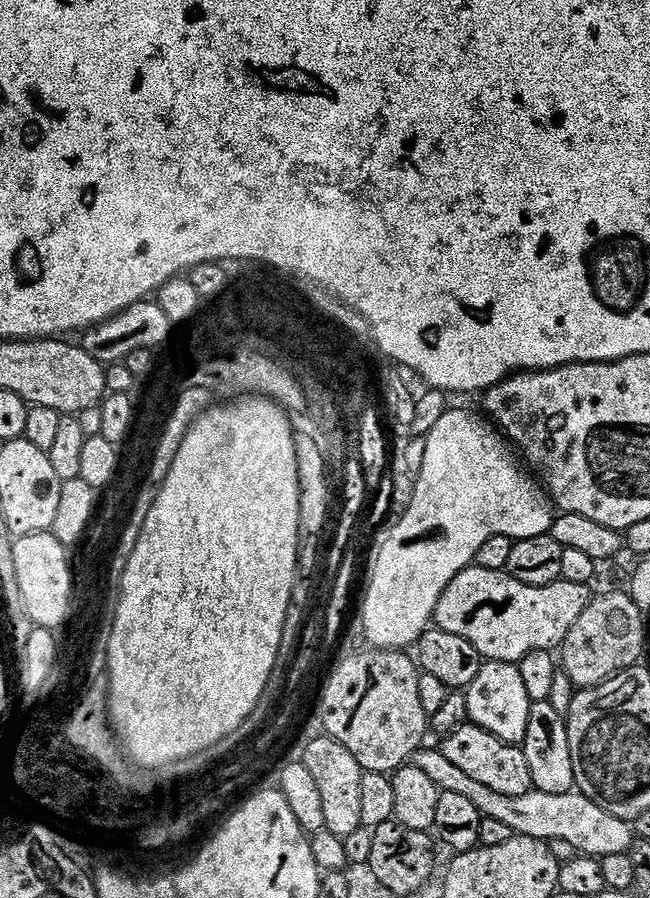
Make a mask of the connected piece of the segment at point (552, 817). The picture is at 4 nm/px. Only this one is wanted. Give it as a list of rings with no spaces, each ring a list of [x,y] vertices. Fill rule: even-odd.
[[[424,746],[417,751],[414,757],[414,767],[422,770],[430,782],[434,782],[441,792],[453,792],[463,794],[470,798],[478,809],[481,817],[489,816],[506,826],[510,826],[513,834],[529,836],[535,840],[551,842],[561,840],[570,842],[577,853],[595,858],[603,858],[610,854],[628,854],[631,850],[631,842],[634,839],[634,828],[631,823],[618,818],[613,812],[609,812],[603,803],[591,800],[588,796],[579,796],[579,791],[573,790],[566,794],[546,794],[535,790],[521,796],[503,796],[486,786],[482,782],[474,782],[470,774],[458,770],[450,758],[446,758],[443,750],[436,752],[429,746]]]

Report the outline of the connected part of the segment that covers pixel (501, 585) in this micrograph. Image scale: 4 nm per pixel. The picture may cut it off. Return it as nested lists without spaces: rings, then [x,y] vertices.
[[[471,566],[462,570],[450,582],[449,588],[438,602],[434,620],[439,631],[462,634],[462,638],[475,646],[485,661],[501,660],[515,664],[534,650],[559,649],[566,634],[570,634],[570,626],[578,622],[582,610],[586,610],[586,606],[594,599],[593,593],[588,593],[588,587],[587,583],[575,584],[563,578],[555,580],[553,584],[524,584],[507,571]]]

